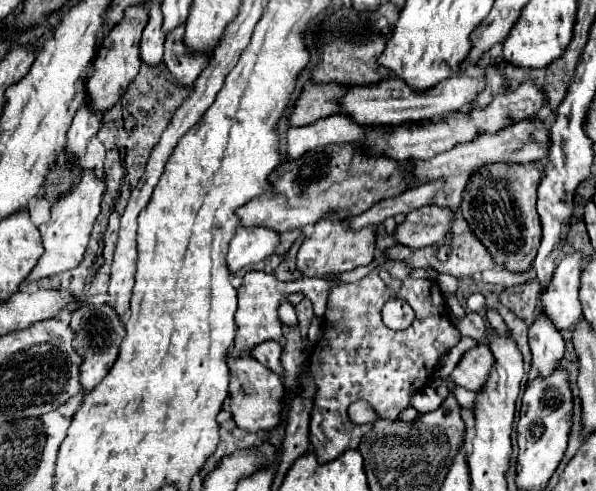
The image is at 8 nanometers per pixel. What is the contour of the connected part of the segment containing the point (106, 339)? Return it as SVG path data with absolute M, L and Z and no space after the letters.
M108 304L104 306L80 306L74 314L72 314L72 322L70 322L72 330L76 332L74 338L74 348L84 356L82 368L80 368L80 382L84 388L92 390L112 368L112 364L118 358L118 350L120 350L120 342L124 338L124 324L120 322L120 316L114 312L114 308L110 308Z

